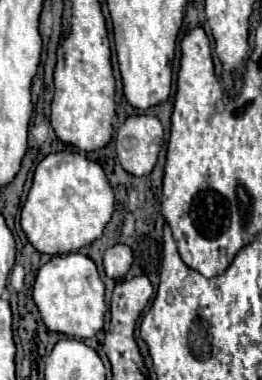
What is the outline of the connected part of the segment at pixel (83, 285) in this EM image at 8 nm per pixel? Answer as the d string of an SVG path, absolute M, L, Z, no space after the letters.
M83 254L53 256L47 264L43 264L33 284L33 300L51 332L59 332L69 338L93 338L103 328L107 310L105 286L99 278L95 262Z

